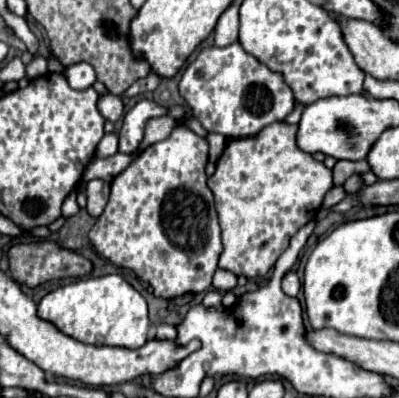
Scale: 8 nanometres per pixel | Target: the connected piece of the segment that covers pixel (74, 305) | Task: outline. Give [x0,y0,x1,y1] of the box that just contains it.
[38,275,150,349]

